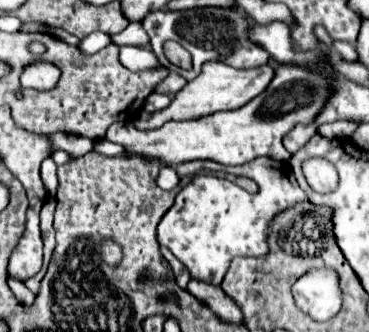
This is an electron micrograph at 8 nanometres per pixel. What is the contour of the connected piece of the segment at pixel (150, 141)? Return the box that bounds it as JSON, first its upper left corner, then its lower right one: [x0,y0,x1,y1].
[106,50,334,166]

